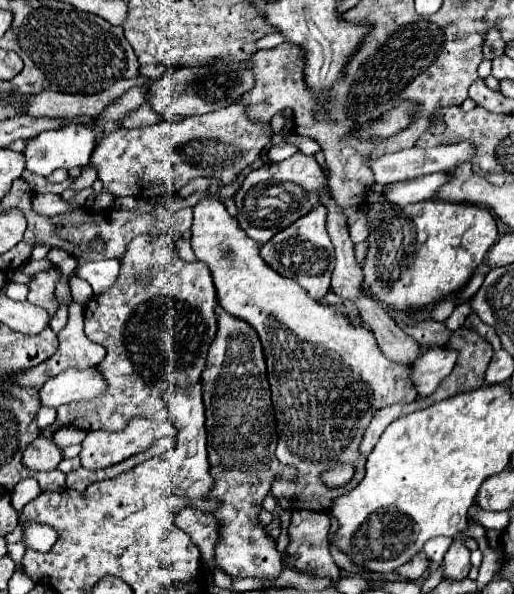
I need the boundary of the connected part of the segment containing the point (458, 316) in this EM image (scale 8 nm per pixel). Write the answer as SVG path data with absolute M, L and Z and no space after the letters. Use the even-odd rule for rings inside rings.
M468 303L458 305L458 307L452 311L452 315L446 319L446 327L452 329L452 331L456 331L456 329L464 323L464 319L466 319L470 313L472 313L472 311L470 311L470 305L468 305Z

